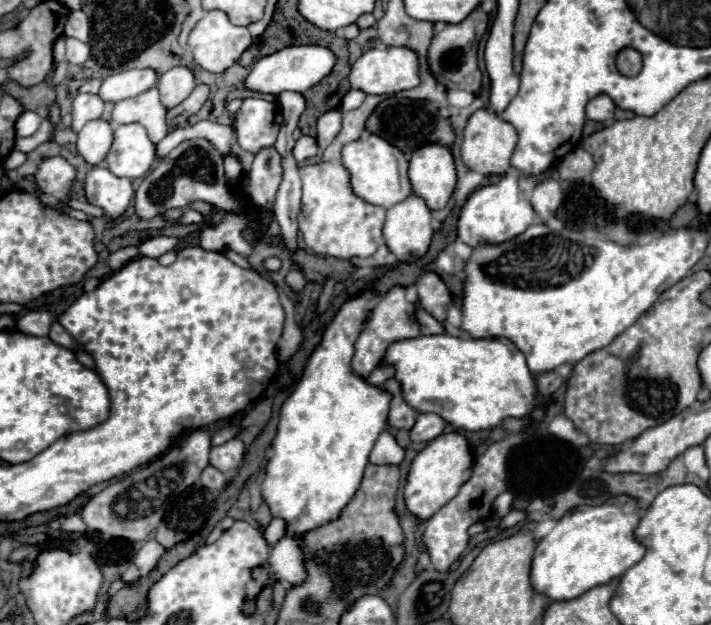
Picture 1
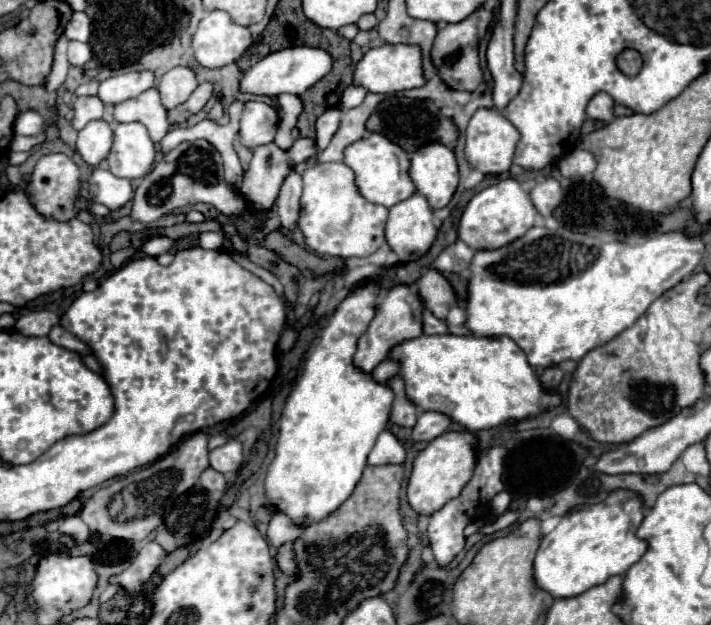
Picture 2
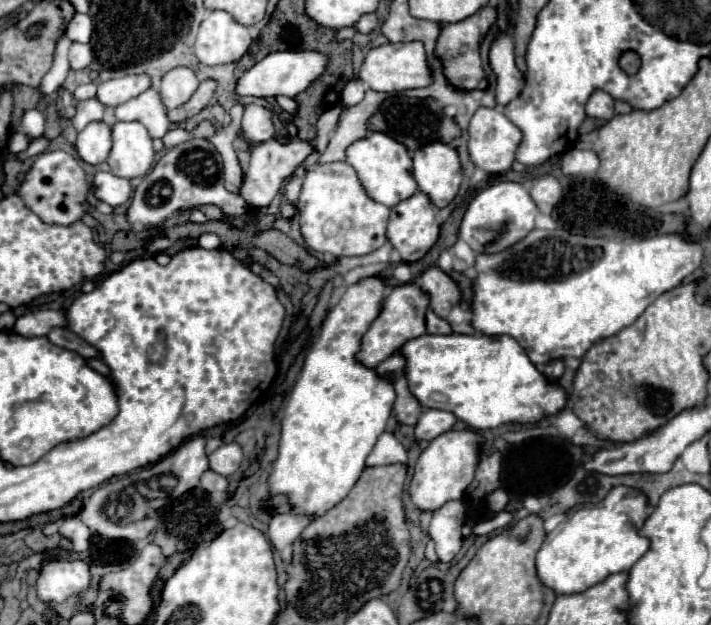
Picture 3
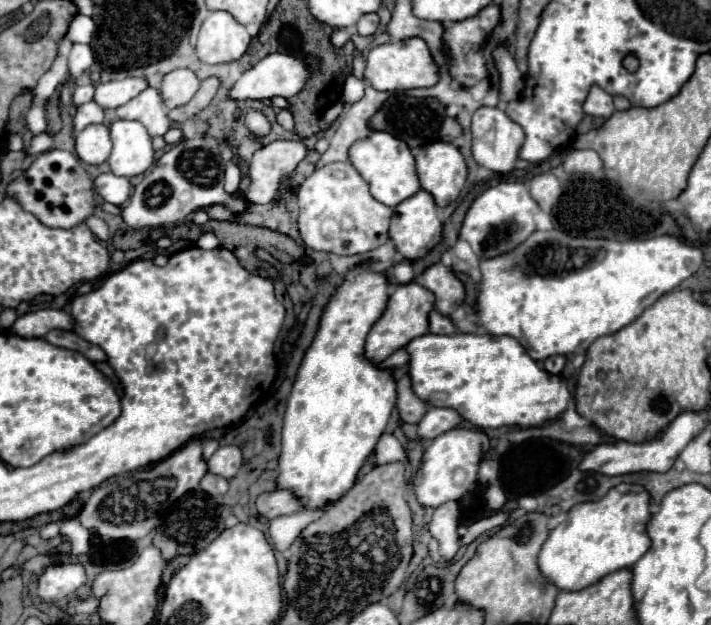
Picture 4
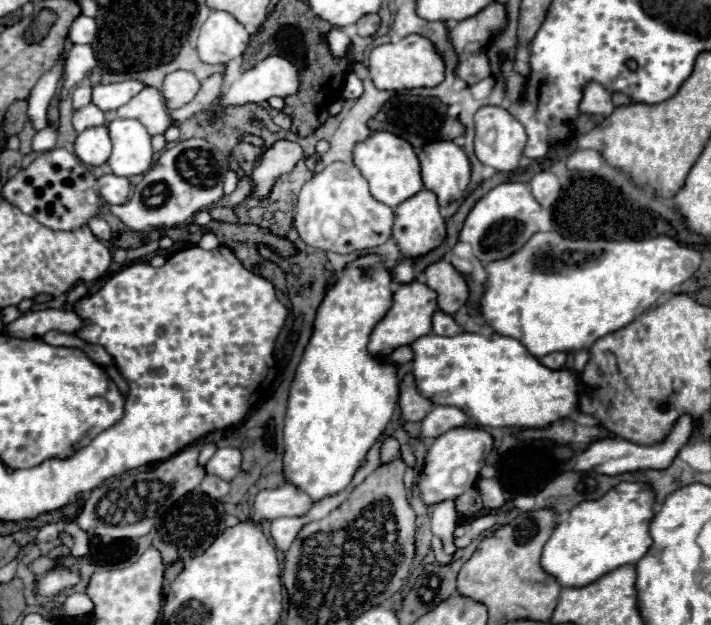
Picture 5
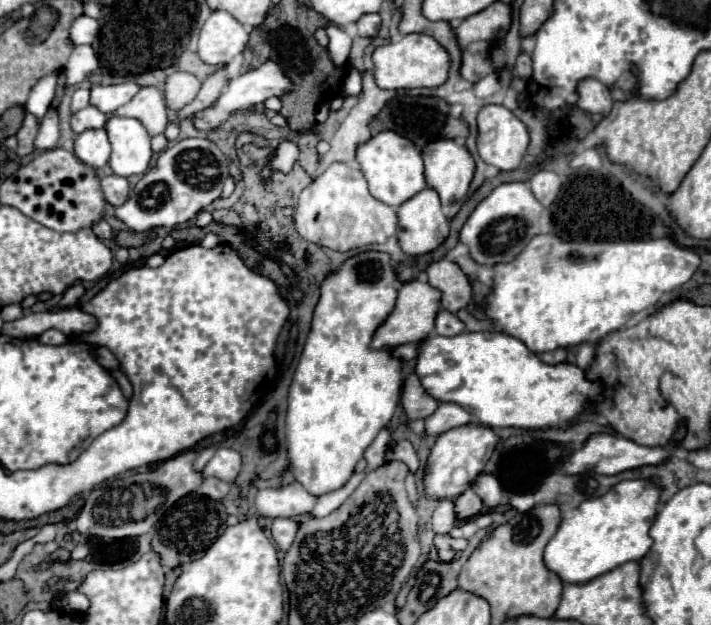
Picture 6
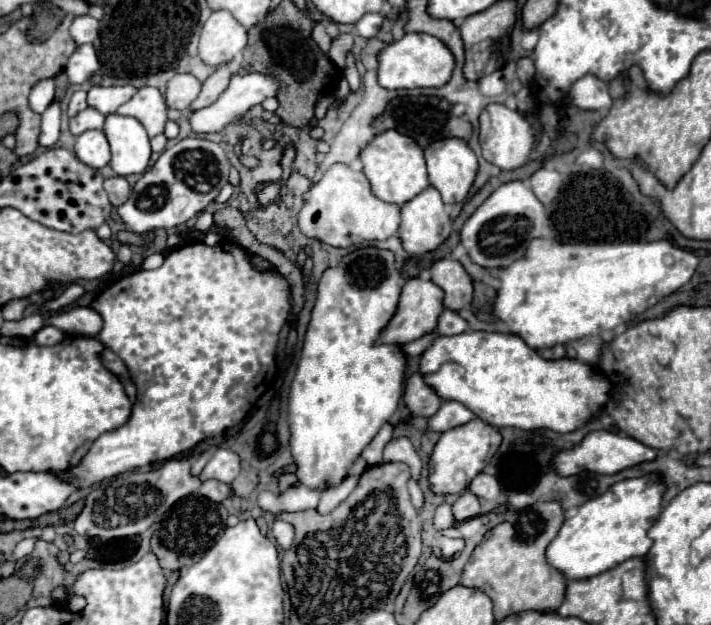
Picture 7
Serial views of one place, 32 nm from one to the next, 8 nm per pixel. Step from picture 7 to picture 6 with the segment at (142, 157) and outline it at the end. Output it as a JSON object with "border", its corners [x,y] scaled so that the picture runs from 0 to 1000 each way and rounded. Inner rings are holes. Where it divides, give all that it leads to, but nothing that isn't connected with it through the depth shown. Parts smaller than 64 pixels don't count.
{"border":[[[155,186],[146,205],[158,230],[158,250],[152,262],[160,272],[160,278],[163,282],[203,278],[214,253],[211,218],[205,205],[194,192],[172,186]]]}

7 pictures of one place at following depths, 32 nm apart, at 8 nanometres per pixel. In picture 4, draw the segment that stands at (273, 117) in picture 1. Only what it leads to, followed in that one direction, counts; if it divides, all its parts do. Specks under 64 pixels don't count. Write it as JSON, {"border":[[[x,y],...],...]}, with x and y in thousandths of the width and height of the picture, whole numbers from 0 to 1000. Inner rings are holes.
{"border":[[[357,176],[346,182],[346,202],[357,211],[360,221],[368,221],[371,214],[380,211],[380,195],[366,179],[357,179]]]}

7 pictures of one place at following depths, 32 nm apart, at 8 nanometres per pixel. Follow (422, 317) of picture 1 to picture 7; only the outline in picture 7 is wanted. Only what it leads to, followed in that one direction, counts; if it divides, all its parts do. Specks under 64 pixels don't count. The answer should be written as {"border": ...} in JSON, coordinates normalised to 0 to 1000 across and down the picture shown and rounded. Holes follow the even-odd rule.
{"border":[[[624,496],[619,512],[616,512],[616,531],[624,538],[636,538],[636,534],[650,534],[658,528],[658,515],[653,509],[644,506],[644,499],[639,496]]]}

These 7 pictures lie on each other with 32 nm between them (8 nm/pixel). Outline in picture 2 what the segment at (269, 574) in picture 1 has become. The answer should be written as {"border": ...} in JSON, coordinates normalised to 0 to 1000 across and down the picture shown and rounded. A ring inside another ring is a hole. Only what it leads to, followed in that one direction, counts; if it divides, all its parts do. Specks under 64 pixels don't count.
{"border":[[[399,874],[391,880],[388,886],[388,896],[391,896],[391,906],[397,909],[397,915],[405,922],[405,925],[414,925],[416,922],[416,902],[414,902],[414,883]]]}

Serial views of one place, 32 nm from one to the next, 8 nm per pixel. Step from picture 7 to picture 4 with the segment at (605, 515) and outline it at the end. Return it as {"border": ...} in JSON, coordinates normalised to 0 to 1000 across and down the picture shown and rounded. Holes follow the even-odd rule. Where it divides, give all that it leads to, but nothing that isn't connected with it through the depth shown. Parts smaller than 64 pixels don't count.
{"border":[[[869,774],[866,784],[869,790],[852,790],[841,803],[810,806],[799,819],[799,829],[790,838],[785,838],[771,858],[771,864],[765,867],[762,883],[757,890],[757,906],[759,906],[759,915],[788,944],[819,944],[824,938],[833,938],[858,915],[892,906],[911,883],[914,861],[909,858],[909,838],[917,826],[914,787],[900,774]]]}

